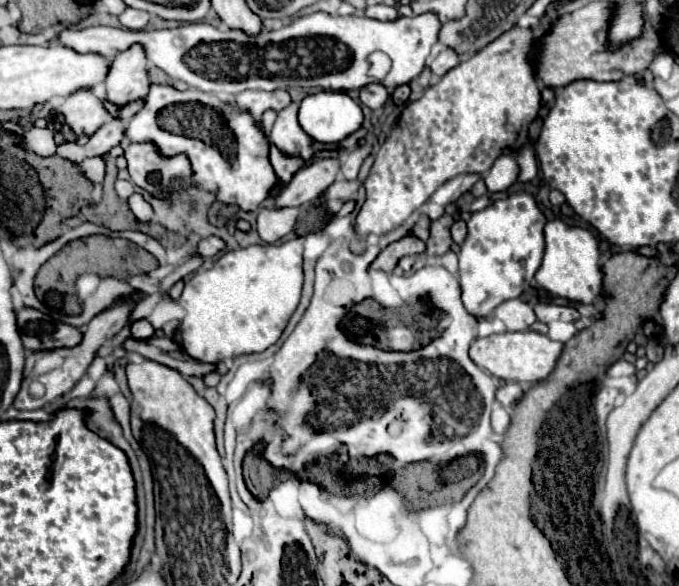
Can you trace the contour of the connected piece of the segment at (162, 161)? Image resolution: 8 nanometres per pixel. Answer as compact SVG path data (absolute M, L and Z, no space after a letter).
M127 143L123 145L123 149L129 163L127 171L131 175L131 181L139 187L145 187L149 193L163 197L169 179L179 179L187 185L193 185L187 157L179 155L165 159L151 143Z

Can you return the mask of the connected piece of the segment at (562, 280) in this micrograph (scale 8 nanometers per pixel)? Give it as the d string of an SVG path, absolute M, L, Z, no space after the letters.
M553 219L545 223L543 235L545 235L545 253L543 263L535 273L535 281L555 297L565 297L581 303L599 303L603 299L601 297L603 273L599 269L601 253L591 231L583 227L571 227L559 219Z

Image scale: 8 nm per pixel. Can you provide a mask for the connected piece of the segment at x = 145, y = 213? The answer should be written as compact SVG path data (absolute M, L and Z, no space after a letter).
M133 193L129 199L127 199L127 203L129 203L129 207L131 207L131 211L133 211L133 215L139 219L139 221L151 221L153 219L153 209L151 209L151 205L143 199L143 195L139 195L139 193Z

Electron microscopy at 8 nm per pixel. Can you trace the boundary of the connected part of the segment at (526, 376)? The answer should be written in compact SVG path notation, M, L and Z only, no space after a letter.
M505 331L505 333L495 333L483 339L475 339L469 349L469 357L473 359L475 365L487 369L499 379L505 381L525 381L525 383L535 383L545 379L559 357L563 349L563 343L551 341L547 335L535 333L535 331Z

